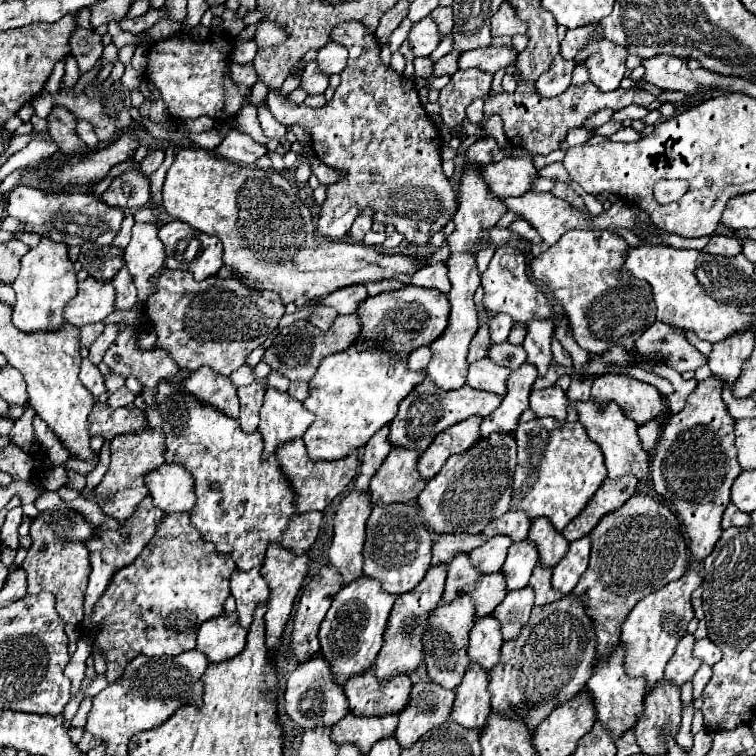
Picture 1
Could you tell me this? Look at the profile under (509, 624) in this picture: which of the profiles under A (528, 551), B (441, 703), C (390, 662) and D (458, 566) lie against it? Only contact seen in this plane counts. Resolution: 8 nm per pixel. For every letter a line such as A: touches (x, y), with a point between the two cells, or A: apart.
A: touches (518, 589)
B: apart
C: apart
D: touches (499, 603)

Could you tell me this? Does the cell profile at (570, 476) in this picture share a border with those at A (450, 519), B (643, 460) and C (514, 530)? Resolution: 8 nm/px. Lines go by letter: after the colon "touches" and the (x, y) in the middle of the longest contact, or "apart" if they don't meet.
A: touches (514, 469)
B: touches (595, 443)
C: touches (522, 511)

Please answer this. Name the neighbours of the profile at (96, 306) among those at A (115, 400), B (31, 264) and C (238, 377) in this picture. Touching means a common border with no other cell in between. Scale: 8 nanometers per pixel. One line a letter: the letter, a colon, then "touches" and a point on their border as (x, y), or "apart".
A: apart
B: touches (66, 303)
C: apart

